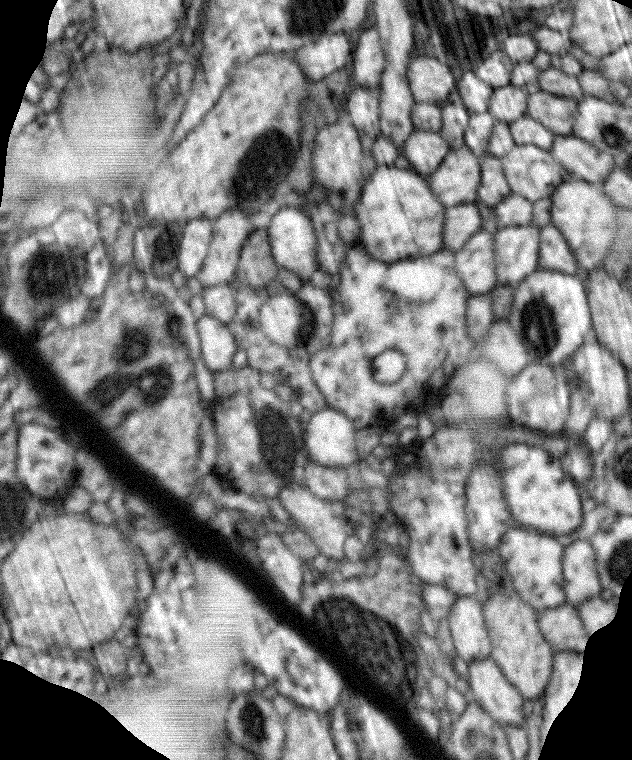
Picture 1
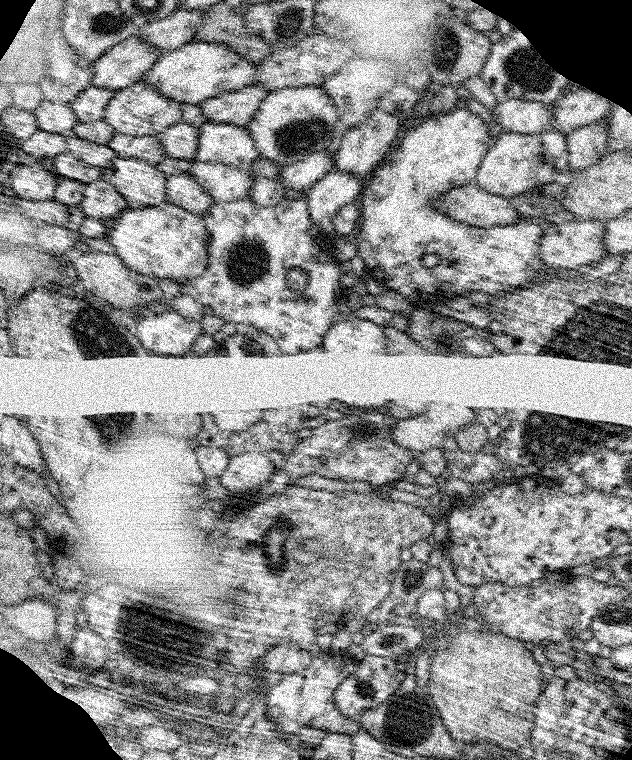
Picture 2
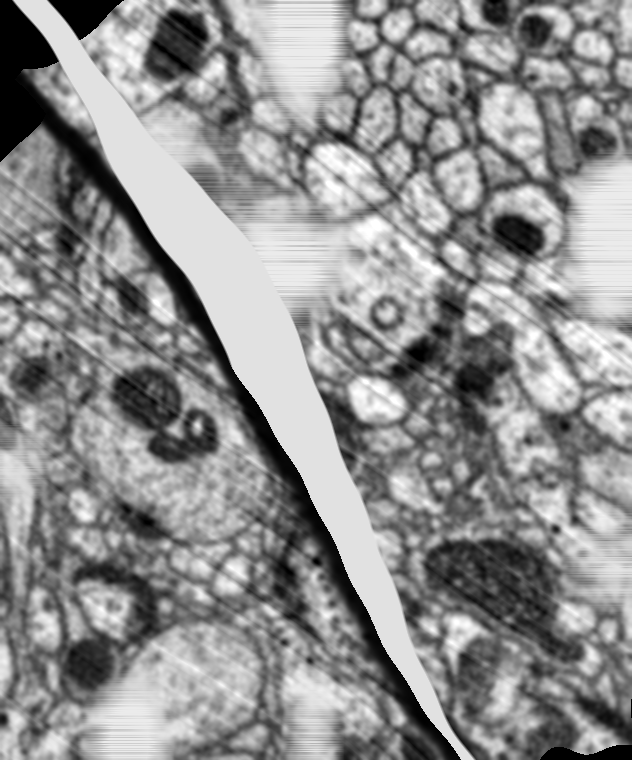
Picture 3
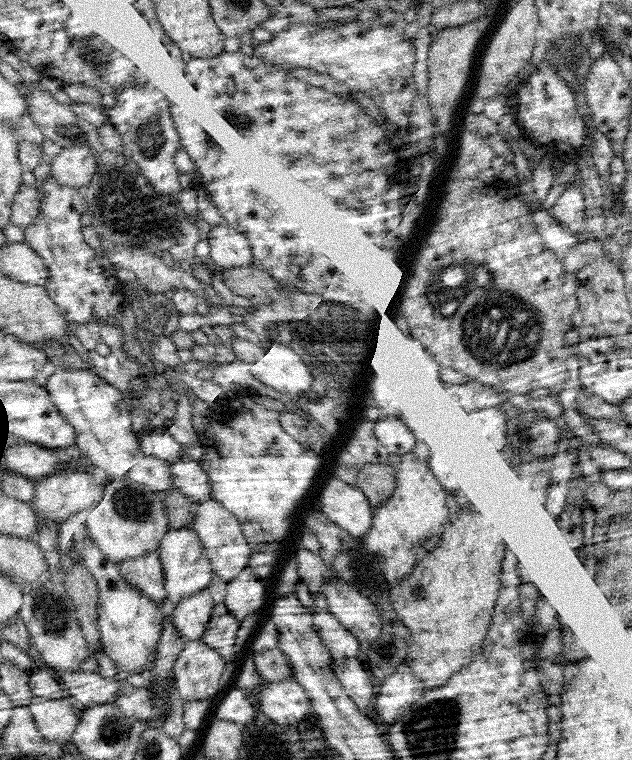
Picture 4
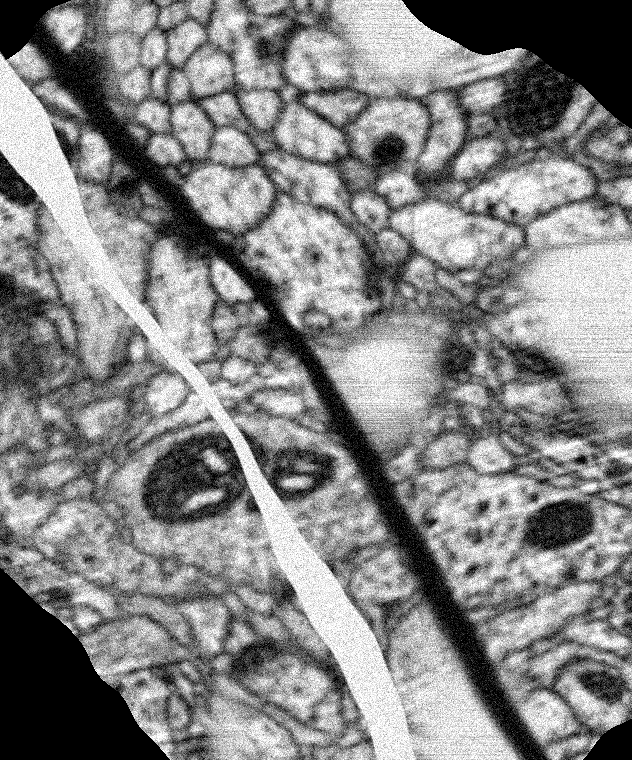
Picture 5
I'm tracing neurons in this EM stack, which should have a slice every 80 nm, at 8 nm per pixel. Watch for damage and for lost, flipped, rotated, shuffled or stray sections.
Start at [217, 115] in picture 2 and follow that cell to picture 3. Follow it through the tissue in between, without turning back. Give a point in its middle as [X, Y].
[498, 171]

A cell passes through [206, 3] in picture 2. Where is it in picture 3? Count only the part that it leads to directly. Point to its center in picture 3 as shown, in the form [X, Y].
[591, 75]

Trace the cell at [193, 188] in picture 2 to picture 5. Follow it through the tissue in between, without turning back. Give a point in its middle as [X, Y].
[231, 147]

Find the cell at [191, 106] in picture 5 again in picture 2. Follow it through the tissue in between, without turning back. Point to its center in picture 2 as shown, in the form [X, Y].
[139, 183]

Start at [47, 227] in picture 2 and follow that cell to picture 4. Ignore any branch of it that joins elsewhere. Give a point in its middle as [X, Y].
[337, 637]

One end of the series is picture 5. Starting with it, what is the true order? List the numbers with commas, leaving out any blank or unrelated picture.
5, 4, 3, 1, 2

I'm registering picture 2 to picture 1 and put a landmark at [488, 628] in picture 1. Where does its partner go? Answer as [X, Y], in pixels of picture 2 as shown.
[586, 215]

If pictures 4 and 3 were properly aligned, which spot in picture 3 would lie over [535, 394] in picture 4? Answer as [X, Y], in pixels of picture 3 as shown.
[116, 330]

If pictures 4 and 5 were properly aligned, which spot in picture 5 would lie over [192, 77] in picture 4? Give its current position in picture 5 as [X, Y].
[628, 530]

